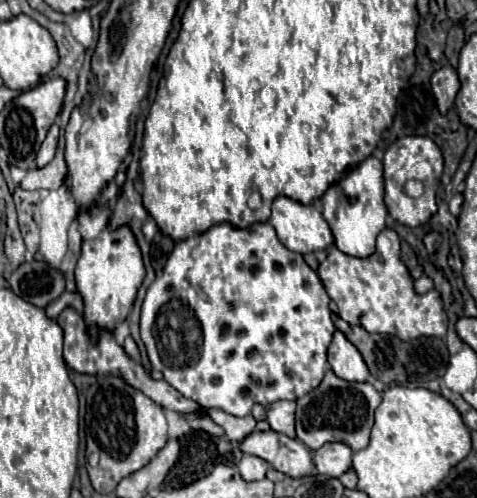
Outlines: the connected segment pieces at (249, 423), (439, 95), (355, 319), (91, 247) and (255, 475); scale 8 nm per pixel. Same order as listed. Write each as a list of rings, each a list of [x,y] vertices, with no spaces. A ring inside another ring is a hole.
[[[199,408],[199,412],[205,414],[207,418],[211,418],[215,424],[219,424],[227,432],[227,438],[231,442],[239,442],[249,432],[255,430],[255,418],[253,418],[253,414],[243,416],[243,418],[237,418],[237,416],[231,416],[227,412],[219,410],[219,408]]]
[[[443,66],[433,74],[431,90],[435,94],[435,100],[437,100],[441,114],[445,114],[453,106],[455,96],[457,96],[457,88],[459,88],[459,80],[457,80],[457,72],[453,66]]]
[[[383,228],[379,232],[375,252],[367,258],[349,256],[333,244],[327,258],[319,264],[317,274],[331,300],[335,300],[339,316],[349,324],[359,324],[367,332],[393,334],[401,340],[419,336],[445,338],[447,334],[447,316],[443,312],[439,292],[429,290],[427,294],[417,294],[413,290],[413,278],[401,262],[399,236],[391,228]]]
[[[119,226],[115,230],[103,228],[95,240],[85,240],[81,256],[75,268],[77,290],[85,302],[85,322],[89,324],[89,334],[95,340],[101,328],[113,330],[117,322],[123,322],[135,302],[137,290],[145,278],[145,266],[141,250],[129,226]]]
[[[243,456],[237,466],[239,466],[239,474],[249,482],[265,478],[265,472],[269,468],[269,464],[265,460],[261,460],[259,456]]]

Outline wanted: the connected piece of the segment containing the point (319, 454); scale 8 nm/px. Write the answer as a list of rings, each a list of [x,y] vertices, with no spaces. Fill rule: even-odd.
[[[327,442],[319,450],[313,452],[313,464],[319,474],[325,476],[341,476],[347,468],[351,468],[353,450],[341,442]]]

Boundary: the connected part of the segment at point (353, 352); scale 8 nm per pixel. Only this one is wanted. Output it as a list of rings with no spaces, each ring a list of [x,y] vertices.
[[[335,330],[333,340],[327,350],[329,366],[331,370],[341,376],[343,380],[369,380],[369,370],[365,368],[363,356],[357,352],[357,348],[345,338],[343,332]]]

